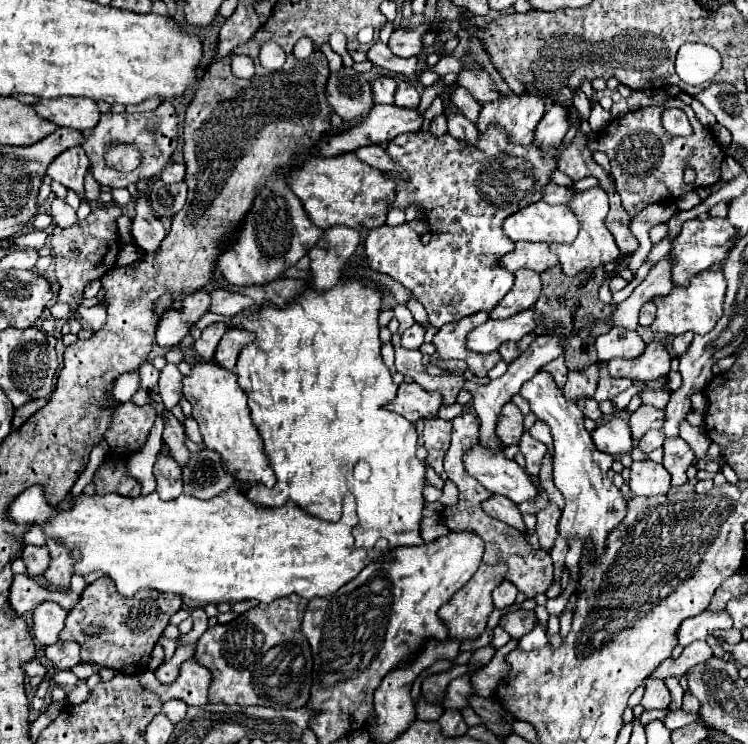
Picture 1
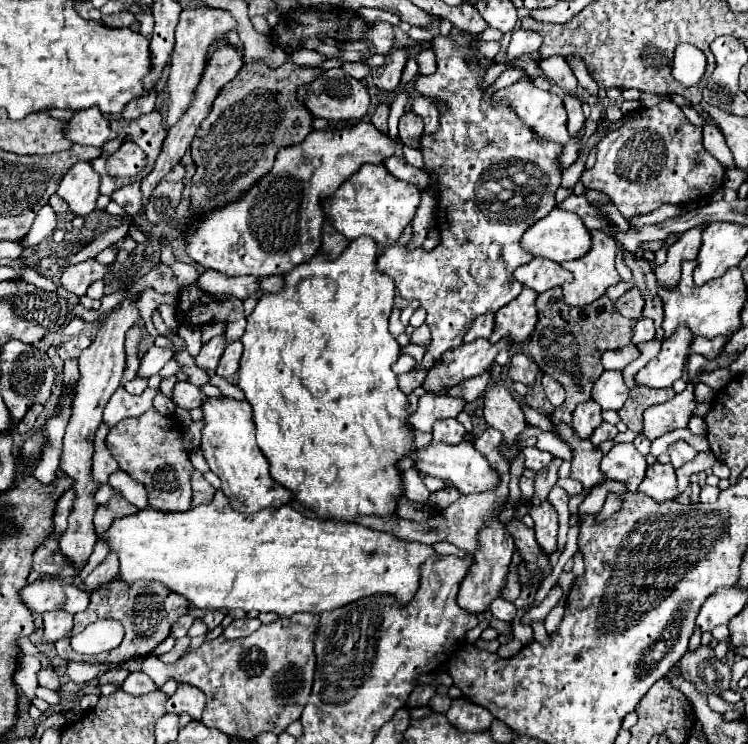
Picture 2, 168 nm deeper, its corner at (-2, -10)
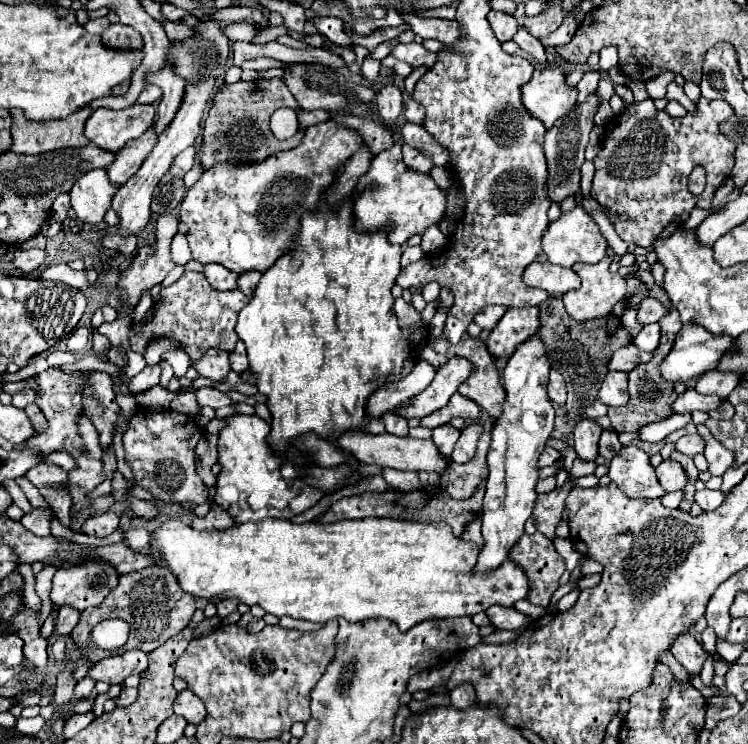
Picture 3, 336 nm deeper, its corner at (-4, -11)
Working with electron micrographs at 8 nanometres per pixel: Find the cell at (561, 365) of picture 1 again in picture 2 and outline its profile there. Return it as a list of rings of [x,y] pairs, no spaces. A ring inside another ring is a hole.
[[[542,376],[542,386],[544,386],[544,392],[548,396],[548,400],[554,404],[554,406],[560,406],[564,402],[564,388],[560,382],[556,382],[554,378],[550,376]]]

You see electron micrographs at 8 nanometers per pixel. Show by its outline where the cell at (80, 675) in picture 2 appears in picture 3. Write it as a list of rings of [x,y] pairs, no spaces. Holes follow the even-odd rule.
[[[128,651],[94,663],[88,669],[86,677],[112,685],[112,683],[122,683],[128,675],[142,673],[144,669],[148,669],[148,655],[144,651]]]

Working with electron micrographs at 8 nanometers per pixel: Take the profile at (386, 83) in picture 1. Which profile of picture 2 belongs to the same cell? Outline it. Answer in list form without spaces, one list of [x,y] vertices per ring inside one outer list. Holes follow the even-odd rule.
[[[380,104],[376,108],[376,112],[372,114],[372,124],[380,130],[380,132],[388,132],[388,114],[390,114],[390,108],[386,104]]]

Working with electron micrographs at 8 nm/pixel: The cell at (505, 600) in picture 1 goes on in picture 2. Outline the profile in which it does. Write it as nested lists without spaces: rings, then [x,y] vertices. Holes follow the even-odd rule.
[[[496,598],[492,604],[490,604],[490,610],[492,610],[492,616],[502,620],[502,622],[512,622],[516,618],[516,606],[512,602],[506,602],[502,598]]]

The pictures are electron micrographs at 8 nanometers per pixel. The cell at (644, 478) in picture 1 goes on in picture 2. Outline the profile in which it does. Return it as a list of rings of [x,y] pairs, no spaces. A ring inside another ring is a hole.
[[[652,464],[648,466],[646,478],[638,488],[640,492],[652,496],[656,502],[664,502],[664,500],[674,500],[678,496],[678,488],[676,488],[676,474],[674,474],[674,466],[670,464]]]

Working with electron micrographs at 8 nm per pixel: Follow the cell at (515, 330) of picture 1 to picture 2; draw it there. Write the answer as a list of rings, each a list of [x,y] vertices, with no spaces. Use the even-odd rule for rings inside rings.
[[[480,338],[470,344],[462,344],[456,350],[450,350],[442,356],[442,362],[436,364],[424,380],[424,390],[432,394],[442,394],[444,390],[460,384],[462,380],[480,376],[488,366],[494,364],[496,354],[502,348],[510,348],[506,340],[498,344],[490,344],[488,340]]]

